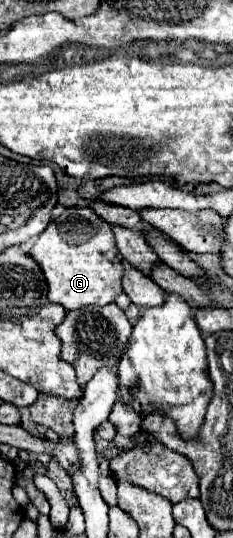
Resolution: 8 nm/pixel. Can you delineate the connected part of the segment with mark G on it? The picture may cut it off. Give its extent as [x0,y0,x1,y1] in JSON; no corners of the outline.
[28,208,122,310]

